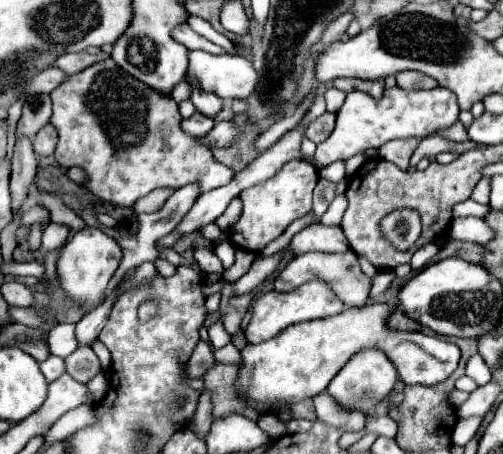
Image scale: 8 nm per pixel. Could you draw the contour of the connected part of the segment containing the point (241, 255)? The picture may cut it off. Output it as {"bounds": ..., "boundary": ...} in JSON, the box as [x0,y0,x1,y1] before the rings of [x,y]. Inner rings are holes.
{"bounds":[224,249,256,283],"boundary":[[[236,249],[236,261],[234,261],[234,265],[230,269],[224,271],[224,279],[234,283],[238,277],[242,277],[250,269],[254,259],[256,259],[254,253],[248,253],[246,249]]]}

